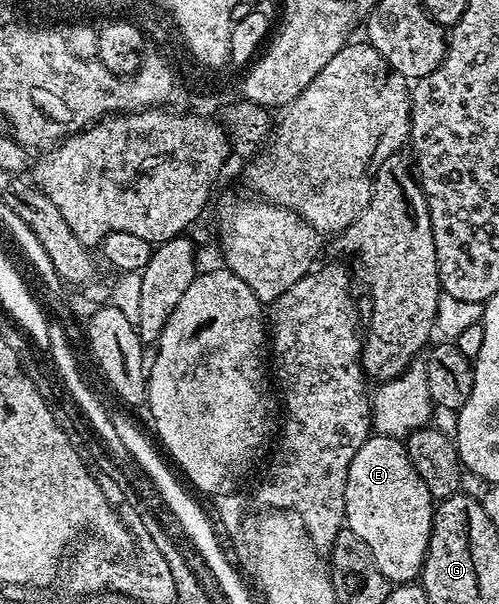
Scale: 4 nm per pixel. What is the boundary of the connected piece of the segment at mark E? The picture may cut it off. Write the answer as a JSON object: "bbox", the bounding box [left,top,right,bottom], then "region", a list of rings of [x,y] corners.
{"bbox":[345,435,435,583],"region":[[[371,435],[363,447],[355,451],[355,459],[351,459],[351,467],[347,471],[345,523],[348,529],[355,531],[355,535],[359,535],[359,539],[363,539],[363,543],[367,543],[367,551],[371,551],[375,559],[375,567],[379,567],[379,571],[383,571],[391,583],[413,583],[420,578],[429,537],[433,533],[434,508],[435,498],[427,491],[423,479],[419,479],[415,467],[409,462],[404,440]]]}

